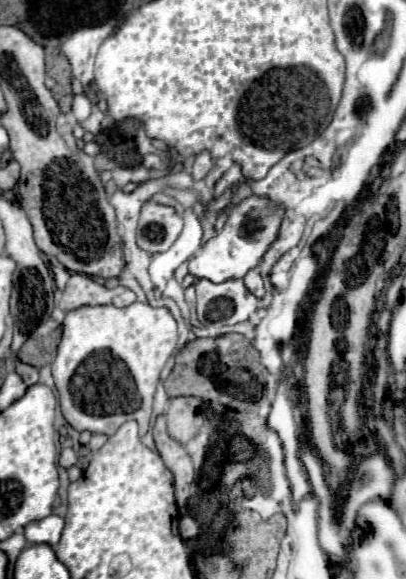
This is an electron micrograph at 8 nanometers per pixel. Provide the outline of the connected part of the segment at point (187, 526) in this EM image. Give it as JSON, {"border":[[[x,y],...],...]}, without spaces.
{"border":[[[183,516],[181,522],[179,522],[179,532],[181,532],[181,536],[183,536],[185,540],[189,540],[189,538],[193,538],[193,536],[199,534],[199,524],[195,522],[195,518]]]}

